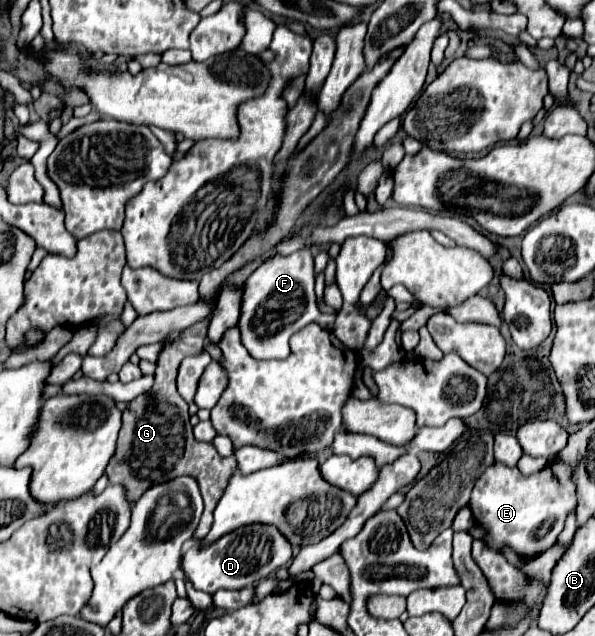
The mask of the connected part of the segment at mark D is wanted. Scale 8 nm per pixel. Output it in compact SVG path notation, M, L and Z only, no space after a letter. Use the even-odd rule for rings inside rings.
M248 524L224 534L212 544L196 544L182 556L182 570L196 590L214 594L216 590L242 590L268 578L274 570L290 564L292 546L276 526Z

